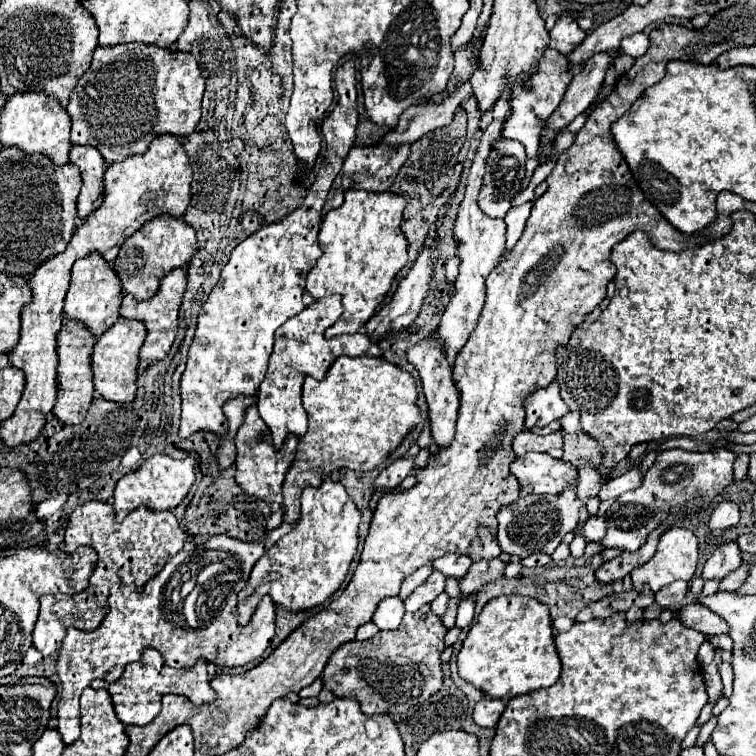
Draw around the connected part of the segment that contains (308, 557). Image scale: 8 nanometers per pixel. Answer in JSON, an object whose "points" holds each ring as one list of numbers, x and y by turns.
{"points":[[325,476,321,486,307,486,301,494,301,518,295,528,271,546,261,560,253,566,245,590,239,594,239,624,245,624,259,600,269,594,277,606,293,612,319,606,327,600,345,580,353,562,359,538,361,512,343,488,341,482]]}

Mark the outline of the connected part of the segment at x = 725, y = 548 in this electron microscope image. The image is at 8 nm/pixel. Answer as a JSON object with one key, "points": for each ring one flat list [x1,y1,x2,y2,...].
{"points":[[725,542,715,548,715,552,709,556,709,560,703,566,703,578,723,578,731,570,741,566,741,550,737,542]]}

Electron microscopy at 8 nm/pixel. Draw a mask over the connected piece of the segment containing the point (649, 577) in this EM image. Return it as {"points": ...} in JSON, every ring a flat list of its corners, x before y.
{"points":[[669,528,669,530,661,536,659,546,657,546,657,552,653,554,653,558,631,572,633,586,635,586,637,590,641,590,643,586,649,586,653,592,657,592,657,590,661,590,663,586,673,584,675,580,685,580,685,582,689,582,689,580,693,578,693,574,695,574,697,562,699,562,699,548,697,548,697,538,695,538,695,534,693,534,691,530,687,530,687,528]]}

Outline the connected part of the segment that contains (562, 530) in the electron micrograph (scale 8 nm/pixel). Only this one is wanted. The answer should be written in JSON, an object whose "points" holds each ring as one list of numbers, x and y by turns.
{"points":[[579,478,570,481,564,492,560,496,527,496,527,500,515,500,507,506,503,506,497,512,499,520,499,546,507,554,517,554,521,558,535,554,535,552,545,552,551,554,563,540,567,532,573,532,577,522,579,522,579,512,583,508,583,502,577,496,577,486]]}

